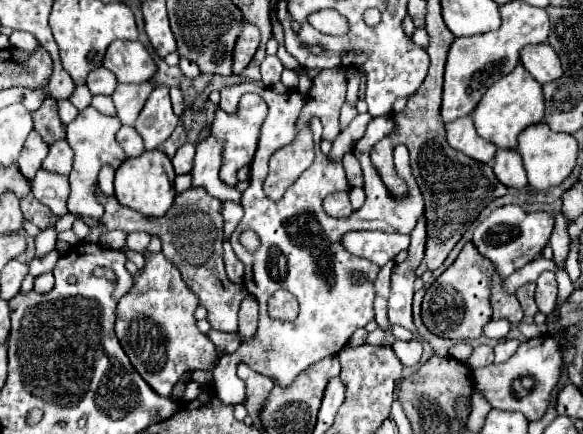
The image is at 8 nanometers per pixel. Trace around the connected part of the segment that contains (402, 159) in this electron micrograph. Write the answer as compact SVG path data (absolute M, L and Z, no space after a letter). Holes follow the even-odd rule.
M244 81L238 85L224 87L220 91L219 106L227 113L235 113L237 97L242 97L244 93L258 93L268 103L268 117L262 123L258 149L256 149L254 161L250 165L250 175L252 175L250 187L242 193L242 199L240 199L242 207L244 207L244 217L238 223L236 231L232 233L230 245L232 245L236 257L242 259L242 263L246 267L244 287L260 303L262 317L258 323L258 337L254 341L250 341L250 345L240 345L232 355L224 355L214 369L212 385L217 397L227 405L241 403L241 398L244 398L246 394L246 385L242 379L238 379L236 369L234 369L234 363L240 363L240 359L244 359L244 363L248 363L254 371L274 377L280 385L286 387L316 361L322 361L324 357L338 353L348 343L348 339L352 337L352 333L358 327L364 327L368 321L374 319L374 311L372 311L374 285L372 285L372 281L376 279L380 267L368 259L354 257L348 251L344 251L344 247L340 245L340 237L346 231L362 231L362 229L376 231L378 229L384 233L396 233L396 231L412 233L412 229L416 227L416 221L424 213L424 199L412 177L408 149L404 145L396 145L396 149L394 149L394 169L408 185L408 191L404 197L396 197L394 193L390 193L386 189L378 169L370 161L372 147L380 139L384 139L396 131L394 115L374 117L368 123L364 139L355 143L353 153L358 157L360 165L364 165L364 181L366 181L366 205L360 211L354 211L346 219L334 219L334 217L326 215L322 209L322 199L328 193L352 191L352 185L346 179L342 163L332 161L328 155L324 155L320 151L319 144L322 140L323 127L318 117L314 117L310 121L310 129L314 133L316 146L314 163L288 187L288 191L284 193L284 197L278 203L272 203L262 193L262 183L268 175L268 159L276 149L280 149L282 145L288 145L294 139L294 123L302 111L304 95L300 95L296 91L288 93L288 95L278 95L270 87ZM246 229L258 231L260 241L262 241L260 251L254 255L246 253L238 241L240 233ZM350 271L362 271L368 277L370 285L354 287L348 277ZM278 289L286 289L298 299L300 313L298 313L296 321L274 321L268 317L268 293L274 293Z

